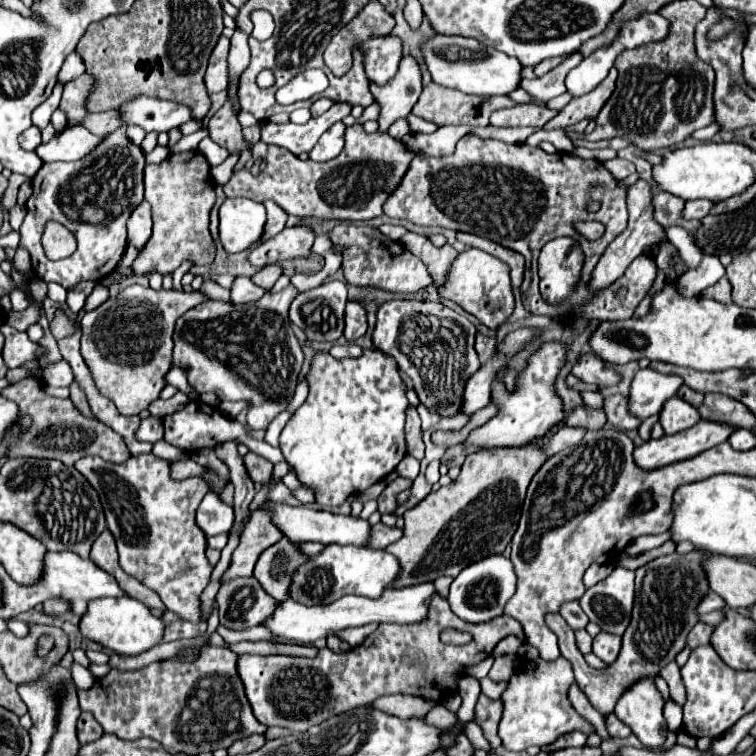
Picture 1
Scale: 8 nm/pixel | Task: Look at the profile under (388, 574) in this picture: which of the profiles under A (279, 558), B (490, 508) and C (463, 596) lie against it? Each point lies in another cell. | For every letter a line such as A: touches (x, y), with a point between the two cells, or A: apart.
A: touches (292, 577)
B: touches (399, 565)
C: apart

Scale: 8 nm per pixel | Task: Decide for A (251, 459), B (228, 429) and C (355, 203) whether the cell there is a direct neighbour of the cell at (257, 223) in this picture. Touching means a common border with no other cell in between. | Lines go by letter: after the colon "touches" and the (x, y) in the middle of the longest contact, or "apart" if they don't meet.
A: apart
B: apart
C: touches (246, 197)

